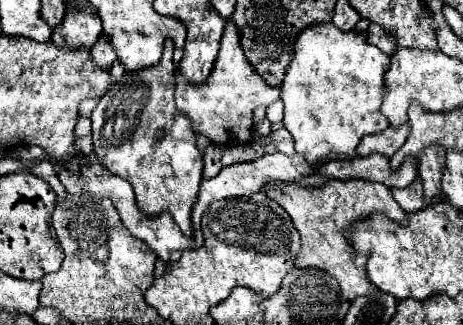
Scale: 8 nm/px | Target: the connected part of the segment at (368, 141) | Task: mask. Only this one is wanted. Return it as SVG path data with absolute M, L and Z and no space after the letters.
M403 125L403 129L387 129L383 133L377 133L377 135L367 135L363 137L363 141L359 143L359 149L357 149L357 155L359 157L367 157L371 153L379 153L387 159L391 159L395 155L395 151L405 143L407 139L407 133L409 133L409 125Z

